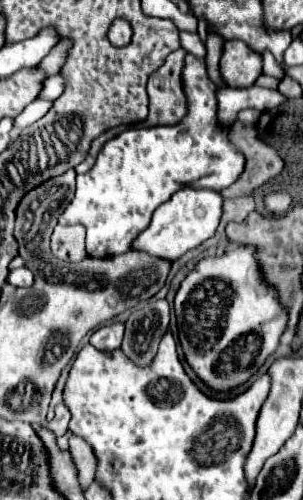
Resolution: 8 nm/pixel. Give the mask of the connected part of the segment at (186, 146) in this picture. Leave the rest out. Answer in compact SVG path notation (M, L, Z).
M192 54L186 56L184 64L184 78L182 78L186 96L188 96L188 116L176 126L156 126L156 128L130 128L118 134L114 140L106 142L98 154L94 168L86 174L76 176L76 192L68 208L60 214L60 224L82 224L86 228L86 252L92 258L106 258L114 254L128 252L128 244L142 232L152 212L172 198L182 186L196 188L212 188L220 192L238 180L244 170L244 156L230 144L228 130L216 126L216 86L208 80L206 66L202 58L194 58Z

